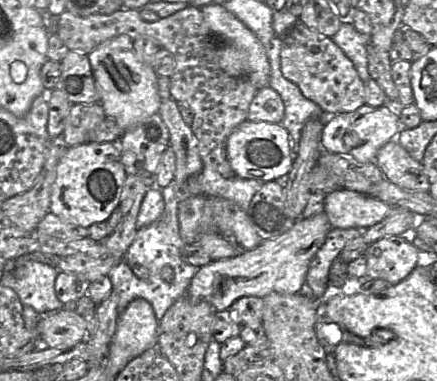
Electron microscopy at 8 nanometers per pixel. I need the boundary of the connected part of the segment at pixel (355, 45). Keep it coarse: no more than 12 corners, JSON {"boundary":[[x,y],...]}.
{"boundary":[[345,19],[331,39],[370,79],[369,37]]}

